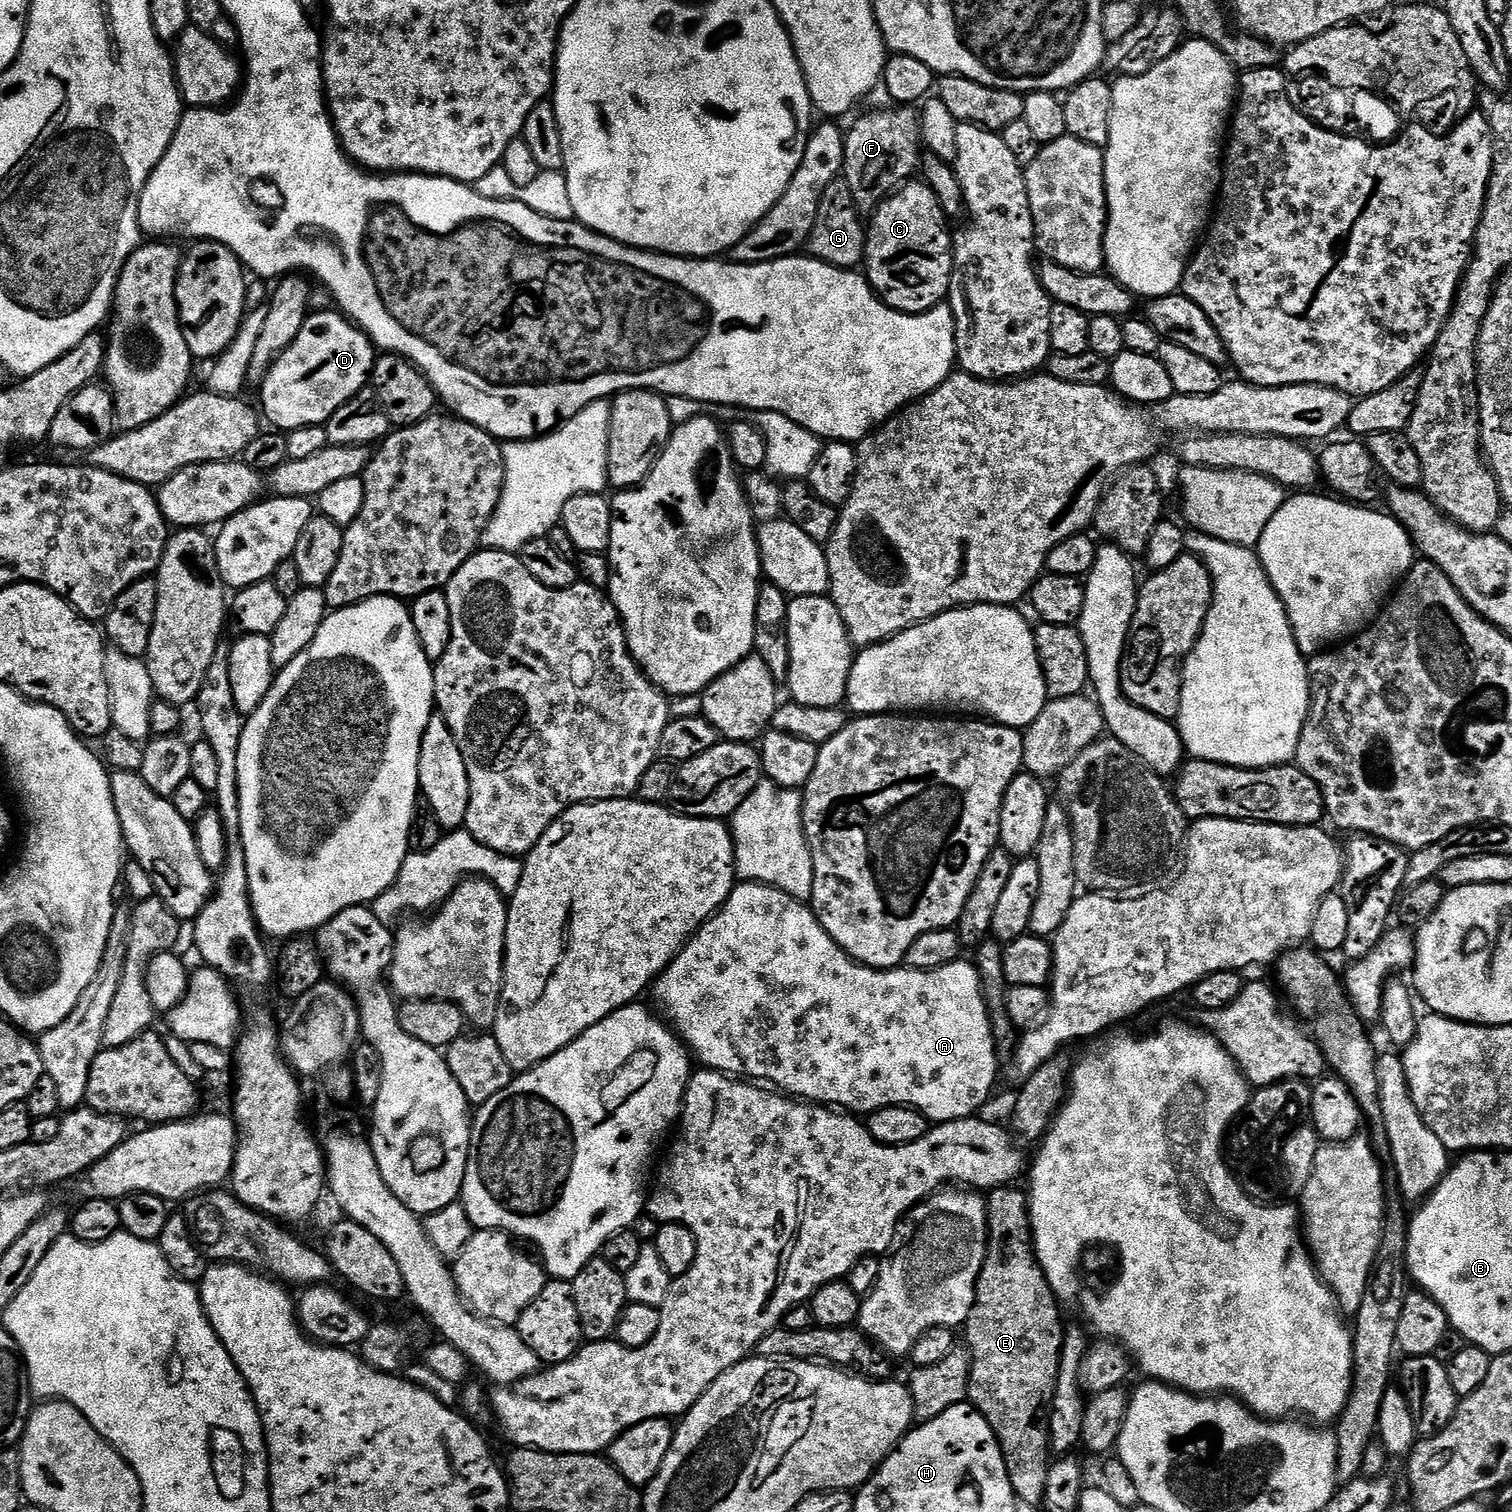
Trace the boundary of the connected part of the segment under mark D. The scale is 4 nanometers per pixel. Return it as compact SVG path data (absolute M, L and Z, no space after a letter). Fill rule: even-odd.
M336 310L312 312L304 319L302 330L298 330L298 338L294 338L288 349L272 363L263 384L259 385L260 400L264 403L263 419L267 423L269 420L273 429L285 434L315 424L327 425L334 410L354 398L354 394L361 392L369 383L372 367L376 365L377 359L378 352L372 341L347 316Z

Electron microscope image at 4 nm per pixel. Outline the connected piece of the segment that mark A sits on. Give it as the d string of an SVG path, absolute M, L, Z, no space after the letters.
M740 882L732 889L720 911L689 938L680 953L669 962L667 970L656 977L650 988L650 996L656 999L655 1007L661 1013L668 1012L667 1019L671 1027L684 1041L689 1053L699 1063L700 1060L704 1063L701 1065L705 1069L723 1072L733 1078L748 1077L756 1082L767 1082L793 1098L831 1106L836 1110L847 1110L852 1114L871 1114L886 1106L905 1104L908 1108L917 1108L929 1122L945 1124L951 1120L967 1120L979 1113L976 1111L992 1096L992 1087L996 1084L996 1068L998 1069L991 1018L983 1000L983 990L980 989L979 970L975 963L968 961L967 964L966 960L961 958L953 964L929 972L903 966L887 970L866 968L863 964L857 964L836 945L834 938L826 934L805 901L796 900L790 894L768 884Z

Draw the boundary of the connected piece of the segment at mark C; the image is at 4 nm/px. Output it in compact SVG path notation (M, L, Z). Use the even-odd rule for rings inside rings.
M909 182L903 188L896 189L887 200L876 205L871 213L872 224L867 225L864 241L863 271L872 286L872 291L884 301L888 307L899 312L919 314L929 312L945 303L952 277L952 245L953 233L948 233L949 217L945 216L934 190L930 190L927 182Z

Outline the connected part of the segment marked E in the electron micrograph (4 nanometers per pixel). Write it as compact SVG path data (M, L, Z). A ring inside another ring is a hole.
M1001 1186L991 1189L986 1196L987 1226L988 1226L988 1249L982 1270L978 1274L978 1286L974 1306L970 1310L968 1320L962 1326L962 1336L966 1341L969 1356L972 1358L972 1369L970 1370L970 1382L968 1383L968 1400L979 1410L990 1422L994 1434L998 1438L998 1446L1002 1450L1002 1458L1006 1462L1006 1474L1010 1478L1010 1486L1016 1492L1016 1499L1020 1502L1040 1502L1046 1494L1047 1472L1050 1465L1050 1445L1048 1443L1048 1409L1052 1406L1052 1399L1056 1393L1058 1382L1058 1370L1060 1369L1060 1355L1064 1345L1064 1333L1066 1324L1060 1321L1061 1301L1057 1300L1052 1292L1050 1282L1042 1270L1042 1266L1036 1257L1035 1246L1032 1244L1032 1224L1029 1221L1028 1197L1023 1190L1016 1190L1014 1186Z

